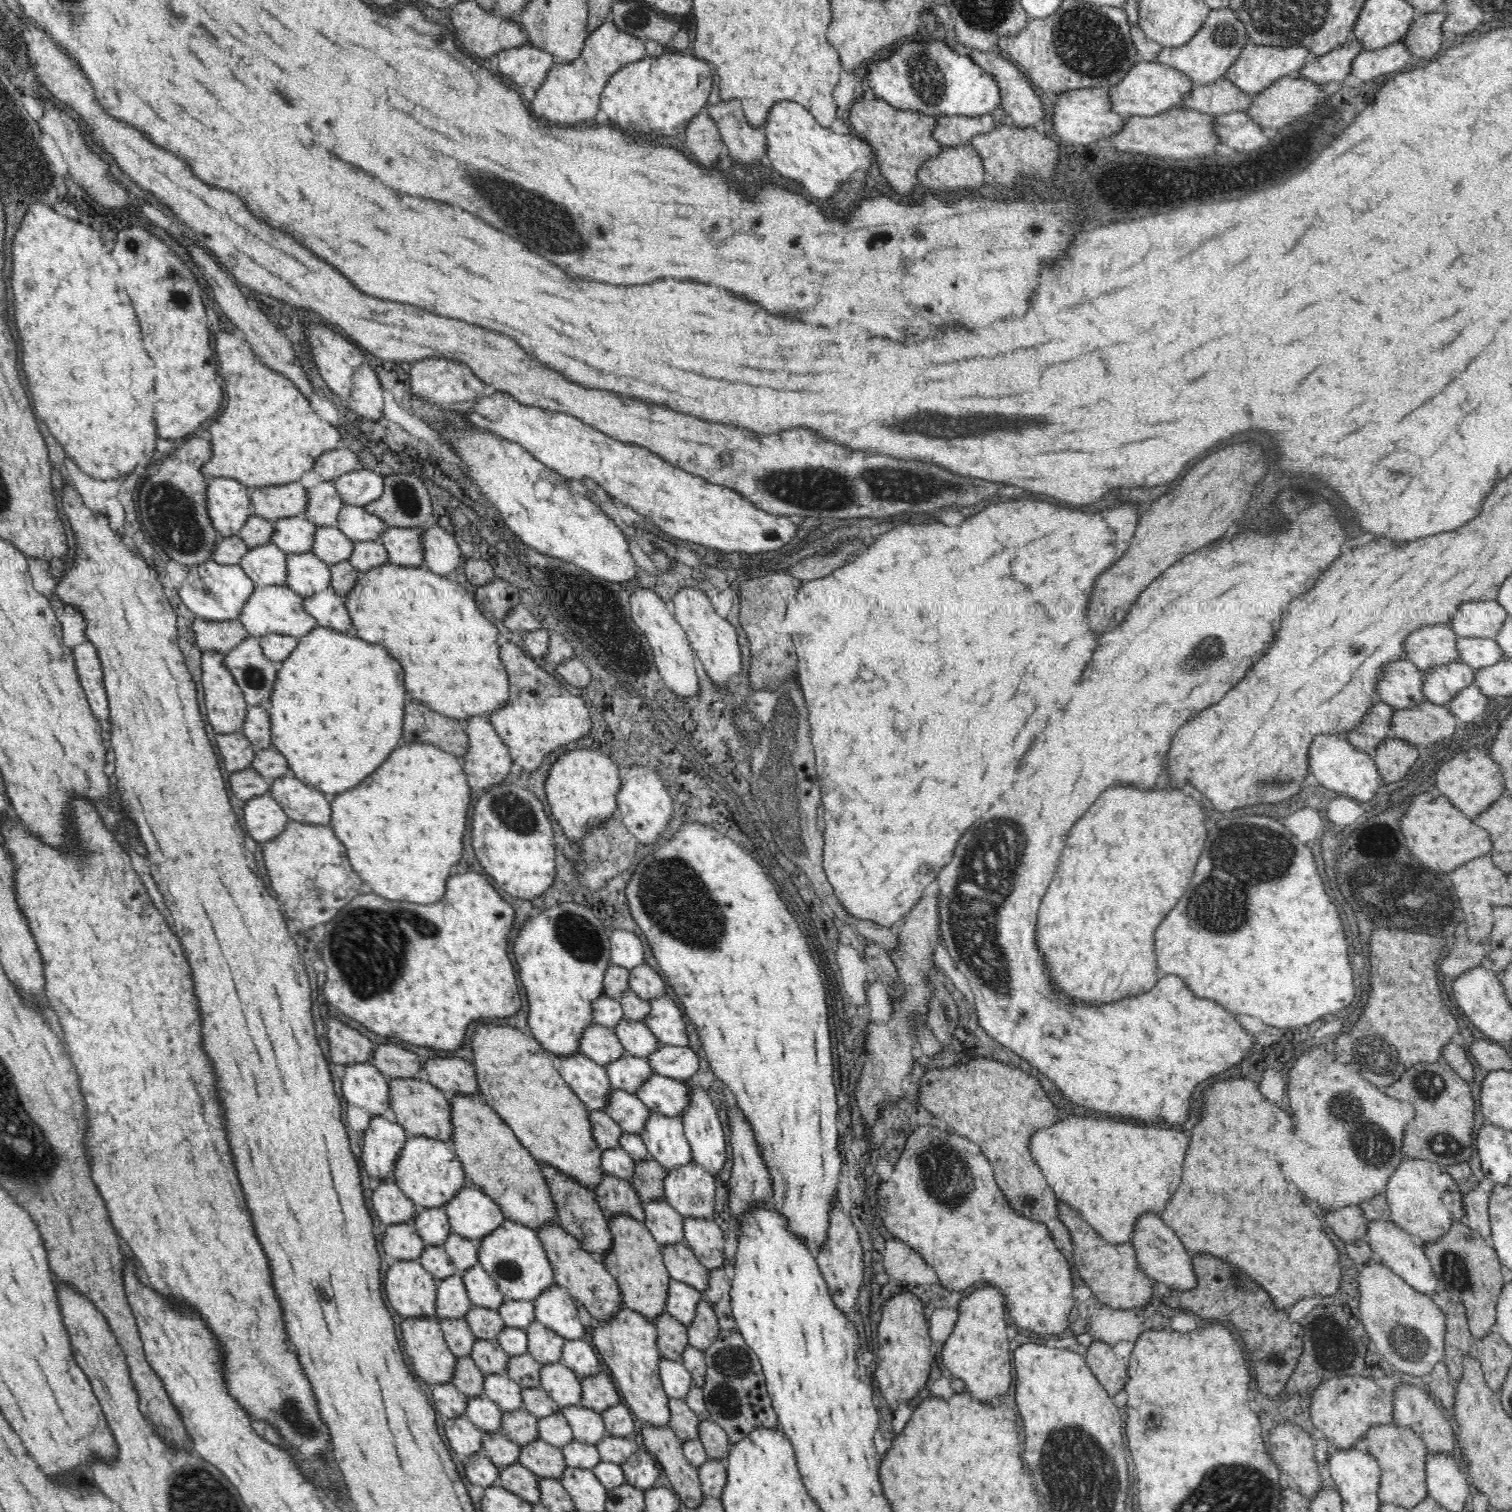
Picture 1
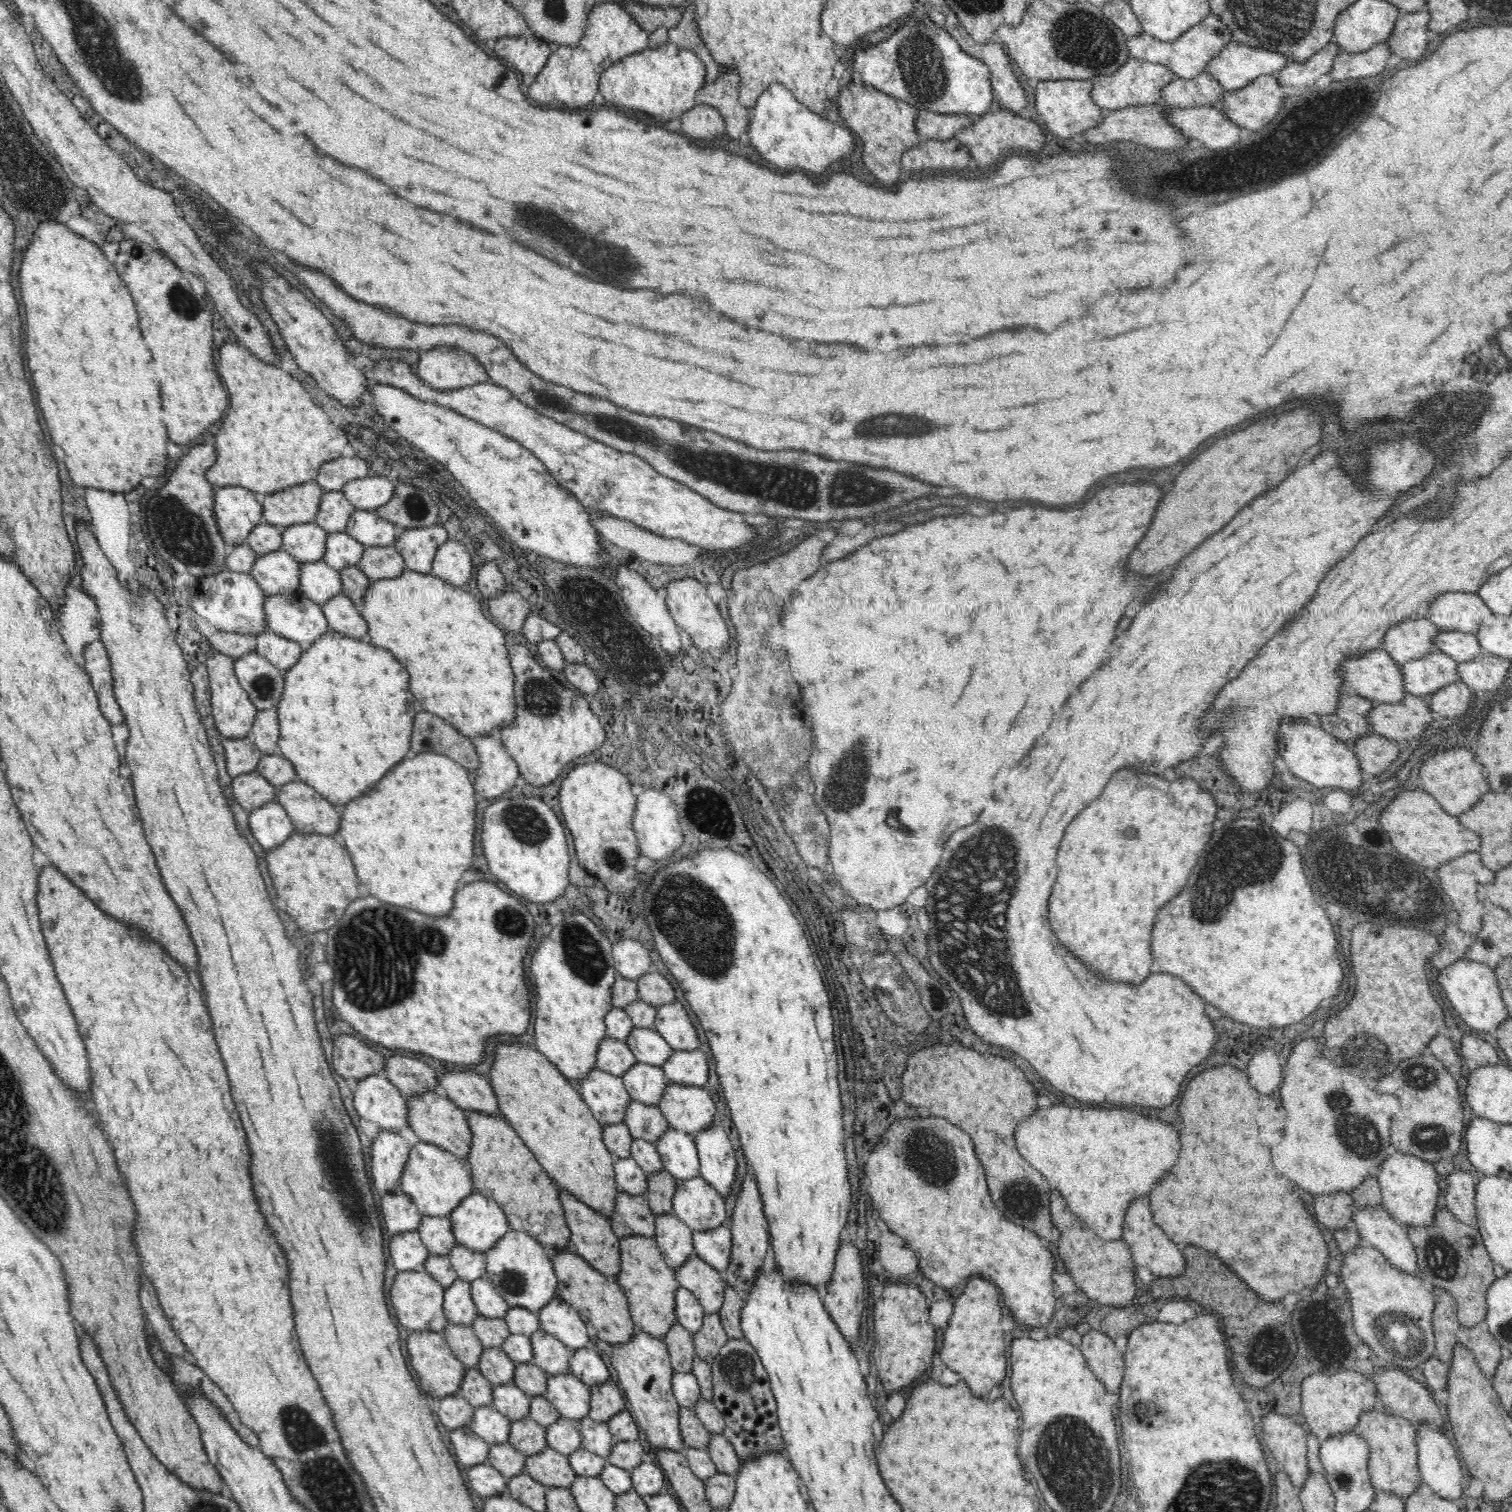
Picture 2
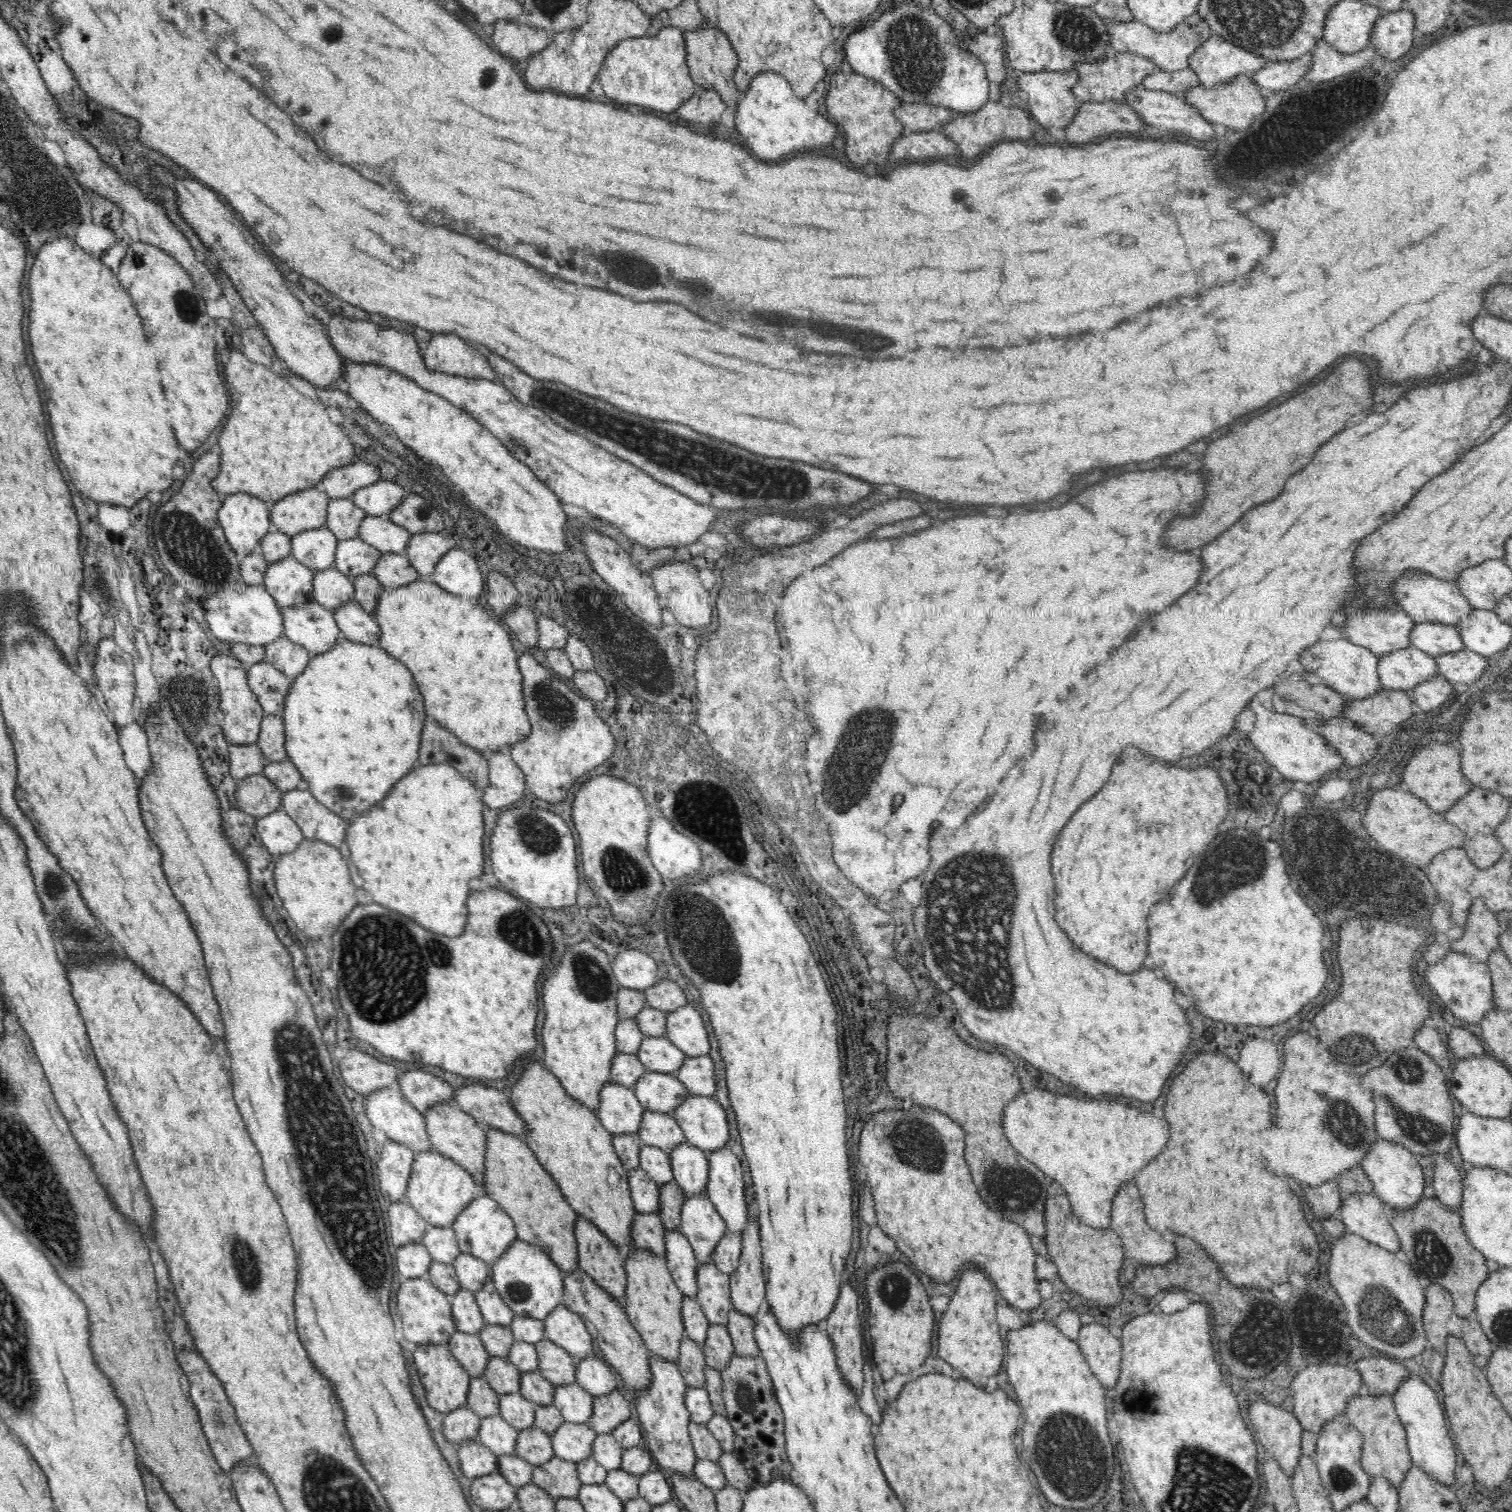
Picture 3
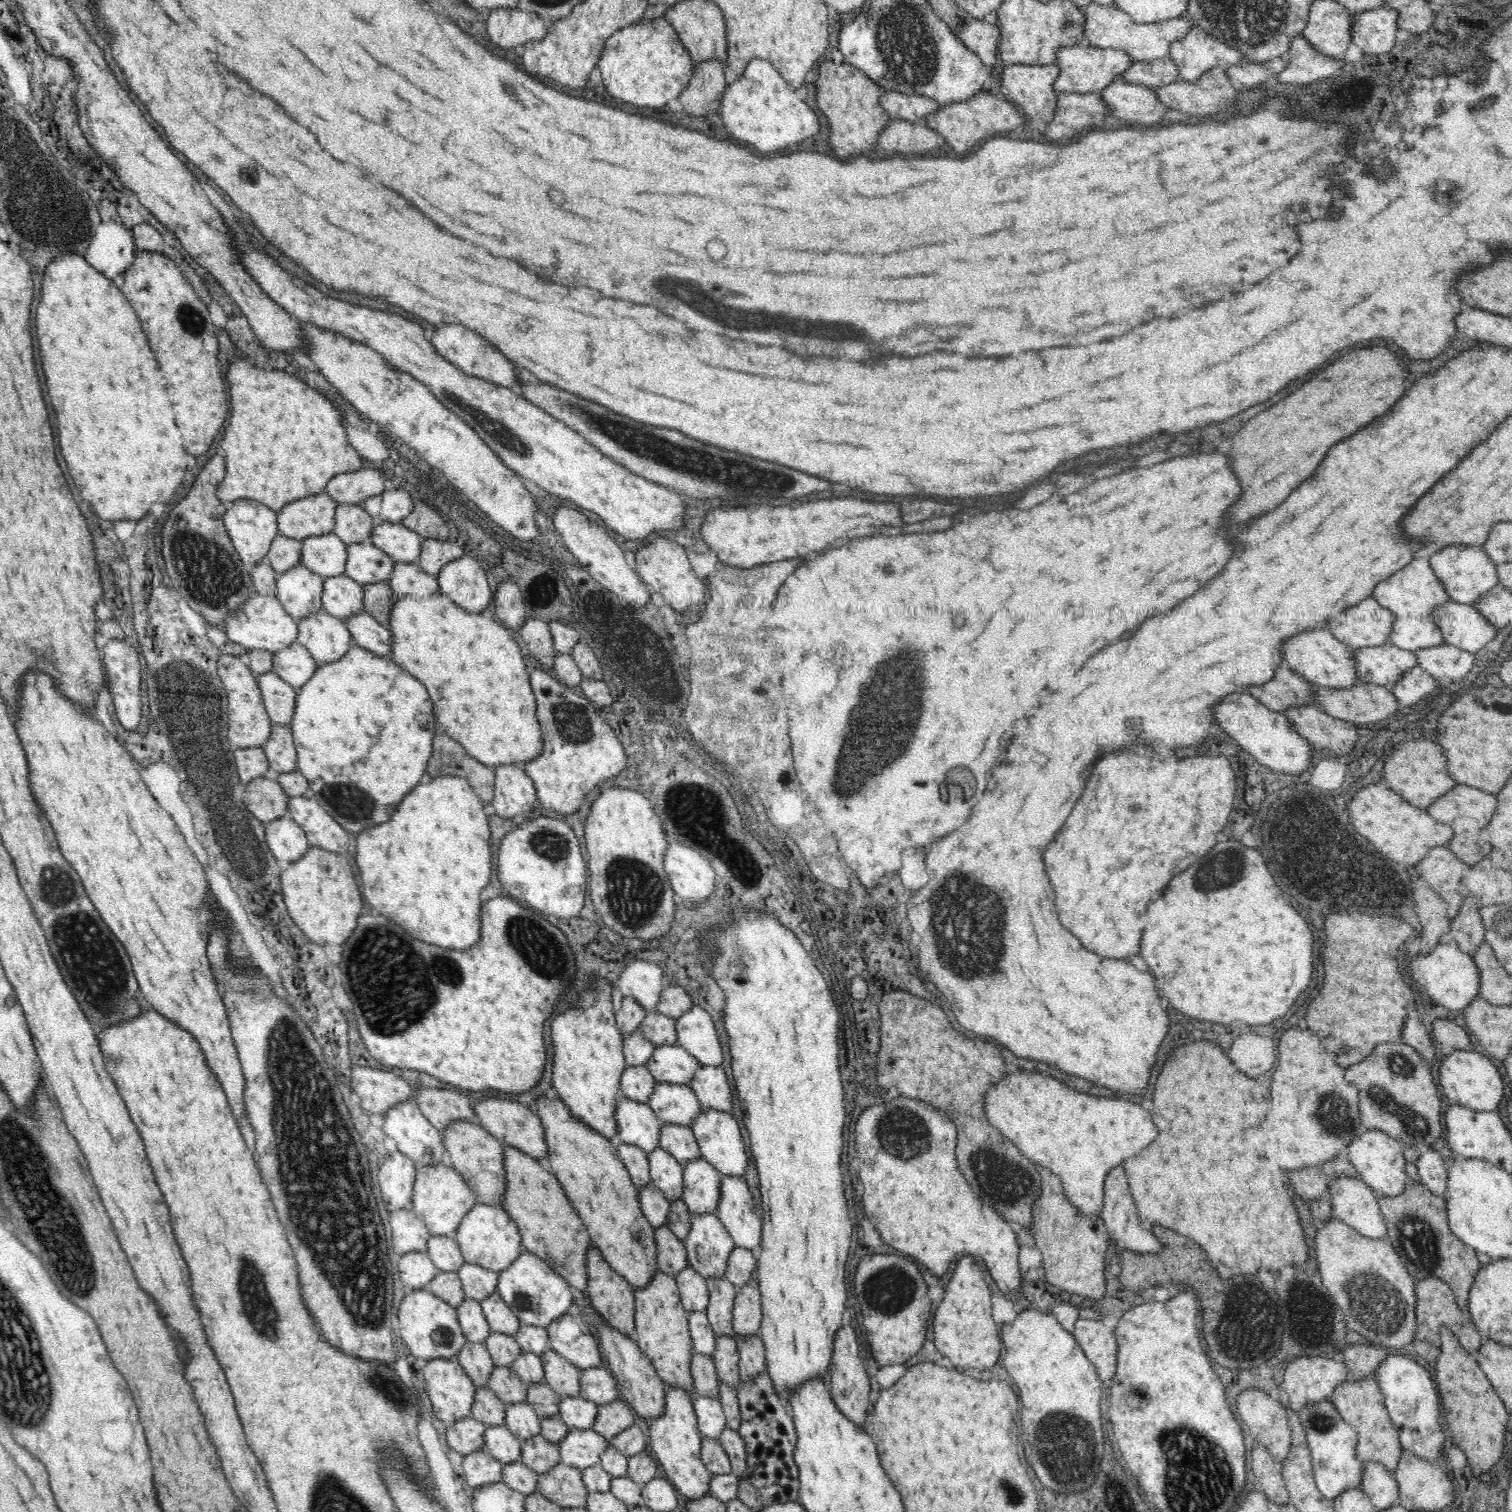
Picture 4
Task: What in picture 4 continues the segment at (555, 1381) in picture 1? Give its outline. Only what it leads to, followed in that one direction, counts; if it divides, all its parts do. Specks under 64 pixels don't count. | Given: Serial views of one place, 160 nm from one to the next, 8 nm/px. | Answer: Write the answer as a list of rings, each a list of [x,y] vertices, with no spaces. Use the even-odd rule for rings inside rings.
[[[566,1396],[562,1397],[558,1404],[558,1412],[570,1429],[592,1429],[594,1422],[596,1422],[598,1407],[594,1402],[580,1396]]]

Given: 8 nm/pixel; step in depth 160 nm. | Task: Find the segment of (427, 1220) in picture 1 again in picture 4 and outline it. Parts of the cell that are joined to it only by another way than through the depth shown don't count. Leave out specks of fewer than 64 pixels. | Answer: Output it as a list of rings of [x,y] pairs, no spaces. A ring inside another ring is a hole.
[[[431,1234],[427,1240],[427,1252],[432,1263],[436,1265],[438,1269],[444,1271],[454,1272],[457,1271],[462,1264],[465,1264],[454,1234]]]

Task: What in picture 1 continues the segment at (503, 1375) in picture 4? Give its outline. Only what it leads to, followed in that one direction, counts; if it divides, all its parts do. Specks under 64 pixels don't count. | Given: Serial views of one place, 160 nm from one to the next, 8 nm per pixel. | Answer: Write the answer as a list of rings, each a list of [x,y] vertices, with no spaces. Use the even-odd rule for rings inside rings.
[[[476,1338],[470,1356],[484,1375],[506,1372],[509,1354],[499,1345],[497,1339]]]

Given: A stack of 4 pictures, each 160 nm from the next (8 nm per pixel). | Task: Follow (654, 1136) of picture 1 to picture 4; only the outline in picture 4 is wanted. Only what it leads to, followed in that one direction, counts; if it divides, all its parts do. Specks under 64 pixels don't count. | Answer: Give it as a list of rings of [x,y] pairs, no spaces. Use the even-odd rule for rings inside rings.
[[[702,1156],[686,1160],[682,1171],[681,1199],[691,1214],[715,1214],[720,1198],[721,1173]]]

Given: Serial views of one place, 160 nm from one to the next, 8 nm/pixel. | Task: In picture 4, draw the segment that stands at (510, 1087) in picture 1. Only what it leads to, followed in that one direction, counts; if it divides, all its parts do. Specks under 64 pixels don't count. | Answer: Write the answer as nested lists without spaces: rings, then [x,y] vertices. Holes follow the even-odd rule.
[[[542,1092],[530,1103],[530,1106],[539,1117],[545,1131],[547,1156],[543,1159],[544,1163],[551,1174],[556,1176],[570,1204],[584,1221],[592,1244],[602,1253],[604,1259],[608,1261],[608,1265],[633,1287],[648,1284],[658,1271],[654,1227],[642,1213],[638,1200],[638,1189],[633,1184],[618,1150],[612,1146],[610,1139],[602,1136],[600,1132],[588,1127],[588,1125],[584,1125],[580,1119],[576,1119],[568,1105],[559,1096],[550,1099]]]

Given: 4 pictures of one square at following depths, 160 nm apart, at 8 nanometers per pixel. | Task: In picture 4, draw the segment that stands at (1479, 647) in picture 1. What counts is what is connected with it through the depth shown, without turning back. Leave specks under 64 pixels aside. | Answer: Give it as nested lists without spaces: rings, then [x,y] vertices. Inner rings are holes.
[[[1396,617],[1392,644],[1406,651],[1426,650],[1446,645],[1440,627],[1430,618]]]

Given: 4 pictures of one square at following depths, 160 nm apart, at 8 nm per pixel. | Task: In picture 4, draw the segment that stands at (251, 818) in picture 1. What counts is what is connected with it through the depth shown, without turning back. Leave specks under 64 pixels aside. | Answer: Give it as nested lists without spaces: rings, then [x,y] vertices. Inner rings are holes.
[[[288,815],[264,823],[265,840],[275,859],[284,866],[302,858],[310,845],[300,825]]]

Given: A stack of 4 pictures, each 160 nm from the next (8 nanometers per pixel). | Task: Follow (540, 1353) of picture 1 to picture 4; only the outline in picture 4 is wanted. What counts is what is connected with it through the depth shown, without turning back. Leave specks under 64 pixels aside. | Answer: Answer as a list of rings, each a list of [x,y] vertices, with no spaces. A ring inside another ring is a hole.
[[[547,1348],[540,1354],[544,1371],[544,1382],[548,1383],[561,1397],[580,1395],[582,1370],[568,1362],[556,1351]]]

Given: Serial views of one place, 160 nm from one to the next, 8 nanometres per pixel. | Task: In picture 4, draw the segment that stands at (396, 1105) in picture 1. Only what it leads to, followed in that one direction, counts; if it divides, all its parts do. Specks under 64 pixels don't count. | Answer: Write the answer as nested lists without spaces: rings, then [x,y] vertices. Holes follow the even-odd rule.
[[[453,1121],[444,1131],[440,1131],[446,1151],[446,1160],[458,1171],[472,1189],[477,1202],[500,1204],[506,1191],[504,1165],[502,1165],[504,1145],[493,1138],[480,1124],[470,1121]]]

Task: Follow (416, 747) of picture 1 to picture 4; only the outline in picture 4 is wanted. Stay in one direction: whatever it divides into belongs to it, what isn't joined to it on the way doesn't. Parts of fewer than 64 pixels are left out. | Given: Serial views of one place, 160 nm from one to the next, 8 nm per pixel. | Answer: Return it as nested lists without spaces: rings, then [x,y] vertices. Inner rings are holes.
[[[426,776],[421,779],[408,796],[396,806],[394,814],[390,816],[388,822],[378,824],[376,828],[368,828],[368,832],[361,831],[356,834],[355,863],[360,870],[360,882],[362,882],[363,900],[371,909],[378,910],[380,914],[388,916],[396,924],[400,924],[404,930],[408,930],[414,938],[422,942],[430,942],[442,948],[453,948],[454,950],[464,950],[476,944],[480,938],[480,892],[488,886],[490,874],[492,874],[492,860],[490,859],[490,826],[488,817],[484,813],[484,806],[480,803],[477,792],[469,785],[470,778],[462,776]]]

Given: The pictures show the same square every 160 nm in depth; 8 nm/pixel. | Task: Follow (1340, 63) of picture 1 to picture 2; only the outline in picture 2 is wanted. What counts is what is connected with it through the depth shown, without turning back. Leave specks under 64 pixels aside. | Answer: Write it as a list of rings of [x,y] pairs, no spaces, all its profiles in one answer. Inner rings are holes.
[[[1335,42],[1328,43],[1314,56],[1302,62],[1289,63],[1276,75],[1281,86],[1308,86],[1322,74],[1329,74],[1334,59],[1342,52]]]

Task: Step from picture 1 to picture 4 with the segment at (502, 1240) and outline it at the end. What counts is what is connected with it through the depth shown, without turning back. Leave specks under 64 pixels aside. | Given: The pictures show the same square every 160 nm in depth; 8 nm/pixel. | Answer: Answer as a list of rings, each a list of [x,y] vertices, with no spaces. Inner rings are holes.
[[[526,1250],[508,1268],[500,1270],[497,1277],[496,1291],[522,1325],[546,1327],[552,1320],[566,1314],[574,1302],[570,1285],[548,1263]]]

